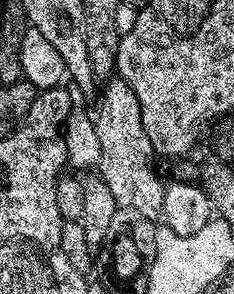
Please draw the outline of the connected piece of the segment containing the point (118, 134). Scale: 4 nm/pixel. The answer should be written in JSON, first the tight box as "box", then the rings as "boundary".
{"box":[94,75,166,220],"boundary":[[[114,75],[103,84],[99,101],[98,113],[94,115],[95,131],[101,147],[96,166],[98,175],[109,187],[119,208],[130,209],[139,217],[157,220],[166,209],[166,185],[164,189],[154,167],[156,154],[142,125],[137,96],[125,80]]]}

